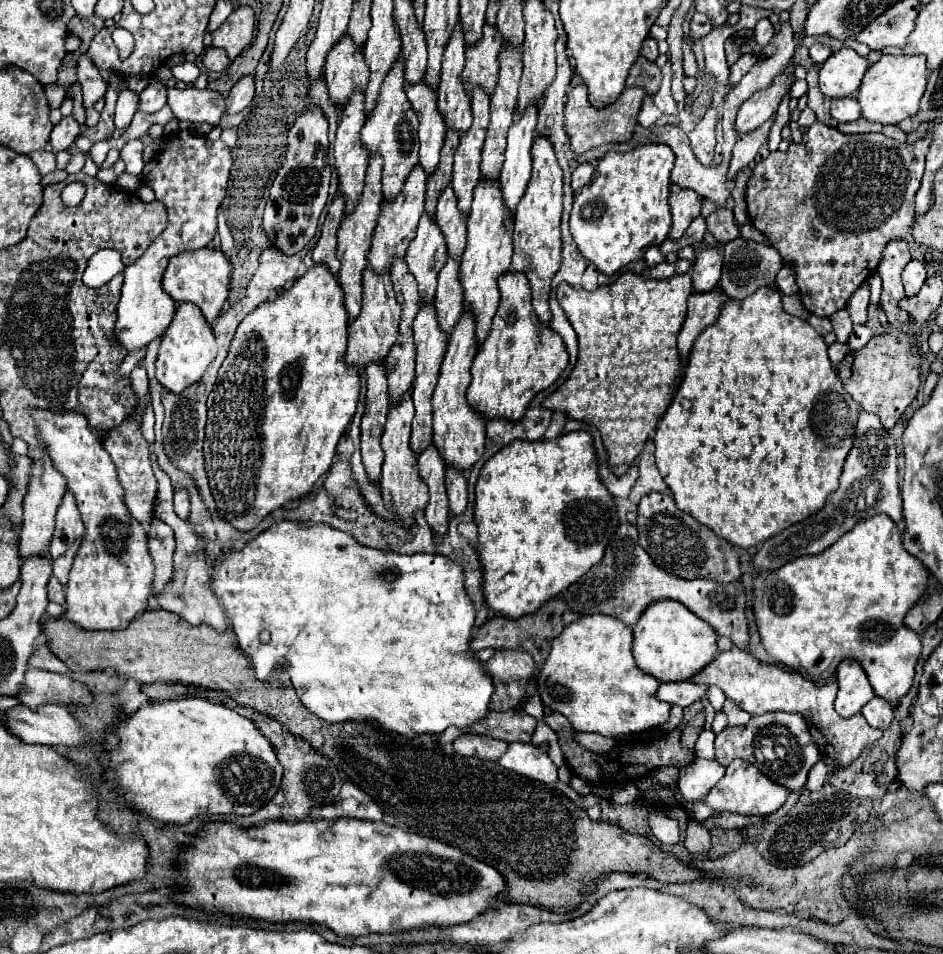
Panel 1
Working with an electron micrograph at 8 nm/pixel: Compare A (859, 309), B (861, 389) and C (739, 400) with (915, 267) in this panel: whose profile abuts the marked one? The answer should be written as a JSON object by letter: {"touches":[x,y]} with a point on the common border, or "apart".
{"A":"apart","B":{"touches":[901,278]},"C":"apart"}

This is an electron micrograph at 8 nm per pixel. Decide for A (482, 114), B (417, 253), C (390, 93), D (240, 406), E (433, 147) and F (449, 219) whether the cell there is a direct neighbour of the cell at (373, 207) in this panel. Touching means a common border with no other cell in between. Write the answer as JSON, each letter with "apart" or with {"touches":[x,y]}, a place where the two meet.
{"A":"apart","B":"apart","C":{"touches":[380,175]},"D":{"touches":[343,298]},"E":"apart","F":"apart"}

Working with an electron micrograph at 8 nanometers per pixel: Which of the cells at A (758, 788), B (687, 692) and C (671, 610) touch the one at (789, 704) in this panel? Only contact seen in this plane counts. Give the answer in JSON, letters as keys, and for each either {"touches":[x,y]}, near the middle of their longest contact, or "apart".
{"A":"apart","B":{"touches":[698,684]},"C":{"touches":[705,666]}}

